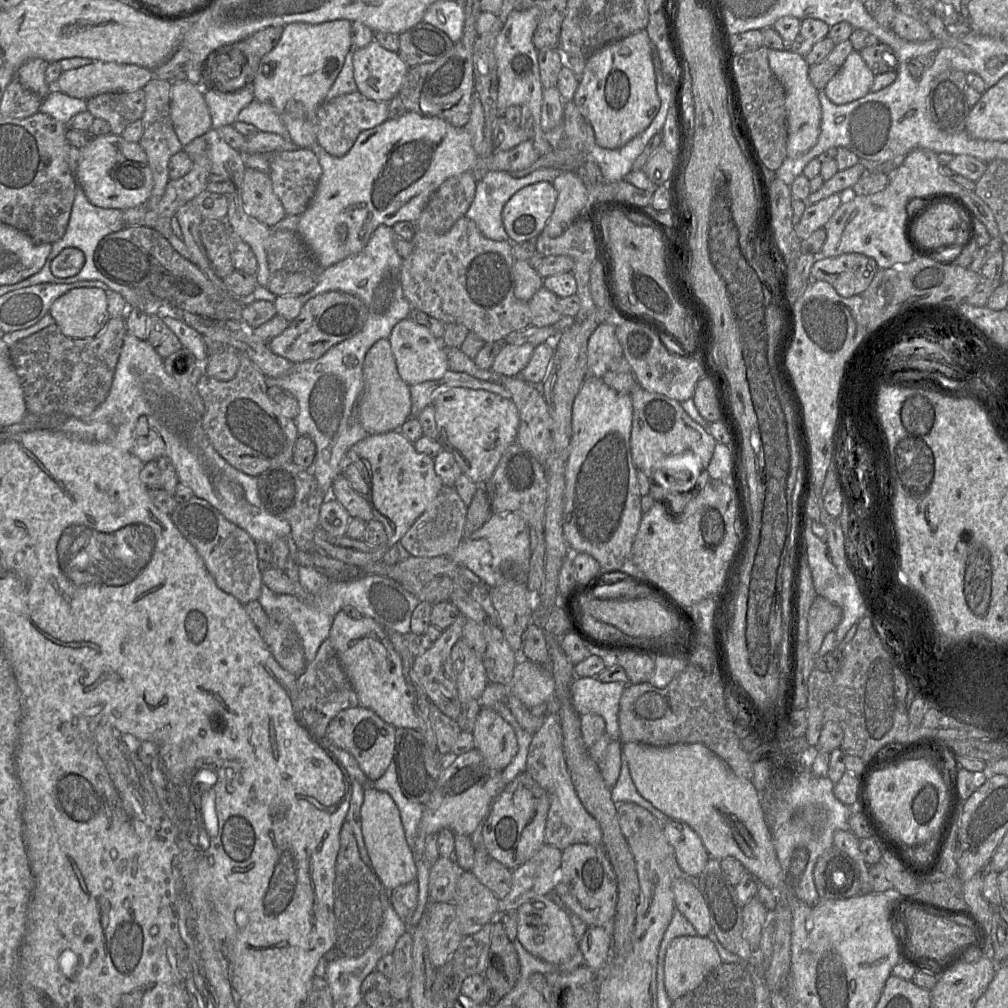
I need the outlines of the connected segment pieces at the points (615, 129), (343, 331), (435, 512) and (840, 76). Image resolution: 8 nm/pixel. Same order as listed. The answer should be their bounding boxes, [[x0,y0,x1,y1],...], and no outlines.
[[574,30,660,149],[270,291,367,364],[399,486,467,557],[823,50,874,105]]

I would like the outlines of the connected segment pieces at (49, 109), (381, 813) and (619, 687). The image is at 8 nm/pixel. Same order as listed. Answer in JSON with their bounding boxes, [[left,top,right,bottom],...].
[[39,88,87,125],[361,785,416,891],[571,677,626,741]]

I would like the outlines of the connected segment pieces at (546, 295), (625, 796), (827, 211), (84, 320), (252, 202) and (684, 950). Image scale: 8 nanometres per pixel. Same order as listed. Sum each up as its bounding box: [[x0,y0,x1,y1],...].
[[528,287,562,327],[611,751,670,823],[795,193,844,240],[49,287,110,339],[241,167,287,228],[664,936,722,1001]]

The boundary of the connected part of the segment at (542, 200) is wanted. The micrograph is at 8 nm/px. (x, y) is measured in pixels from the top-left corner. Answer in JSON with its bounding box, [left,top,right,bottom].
[502,181,557,242]

